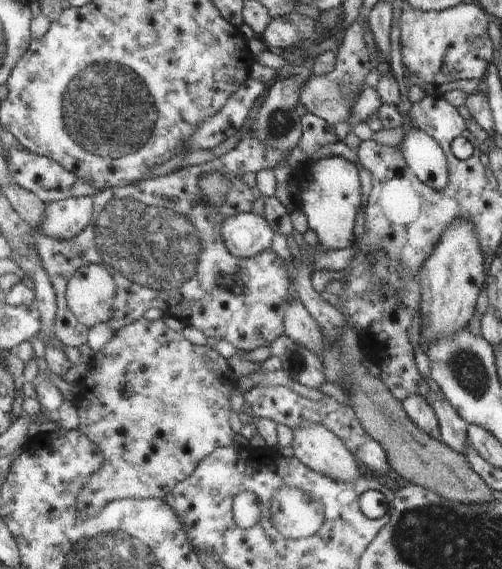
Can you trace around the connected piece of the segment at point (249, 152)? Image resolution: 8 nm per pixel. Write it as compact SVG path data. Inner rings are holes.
M258 113L254 120L250 123L250 128L239 138L236 146L228 153L223 156L219 156L218 158L213 158L212 160L205 162L204 164L198 164L194 166L189 166L186 168L181 168L175 173L167 174L165 176L157 177L157 178L149 178L143 182L137 182L132 186L127 187L112 187L106 190L101 190L99 193L95 195L95 219L90 223L89 227L80 233L75 239L72 240L56 240L52 237L46 236L41 230L40 227L34 227L32 229L32 238L34 239L34 244L36 245L36 252L40 255L40 260L44 265L44 268L47 270L47 273L50 275L52 279L52 284L56 289L58 310L55 318L54 331L58 336L58 339L64 345L68 347L81 347L83 343L87 343L87 335L89 335L89 328L95 325L85 325L81 323L81 320L76 316L76 313L70 308L68 304L68 299L66 297L68 291L68 282L71 281L73 275L76 274L76 271L80 269L80 267L88 266L89 264L97 264L105 267L105 269L109 270L111 275L113 276L114 282L117 284L116 296L114 299L114 314L112 318L109 320L103 321L108 324L111 329L118 330L130 323L133 323L135 320L140 320L143 318L143 315L151 309L151 307L157 307L163 313L165 318L176 318L177 320L182 321L191 327L195 327L199 331L201 331L206 337L217 337L217 339L223 339L226 342L229 342L240 351L241 349L246 351L253 351L253 349L257 349L257 347L269 346L275 339L279 339L281 335L286 334L285 329L285 314L286 314L286 300L287 295L289 295L289 283L290 273L286 268L286 263L271 249L266 252L260 253L255 257L249 259L241 259L235 257L228 248L225 247L224 243L219 241L219 226L220 222L223 219L236 216L237 214L242 214L243 212L251 212L253 211L253 203L255 203L255 197L253 196L253 189L249 187L244 182L244 175L248 172L255 172L258 174L260 171L263 171L267 168L275 168L277 163L281 163L281 161L285 161L287 157L289 157L289 153L291 150L287 150L286 152L278 150L278 149L269 149L267 146L264 146L263 141L258 140L256 136L256 121L257 121ZM215 172L223 172L228 178L232 179L233 187L227 193L225 203L221 205L218 209L215 209L213 212L209 212L207 207L203 207L201 205L201 201L199 201L199 193L201 193L201 189L199 189L199 179L203 177L203 175L207 173L215 173Z

